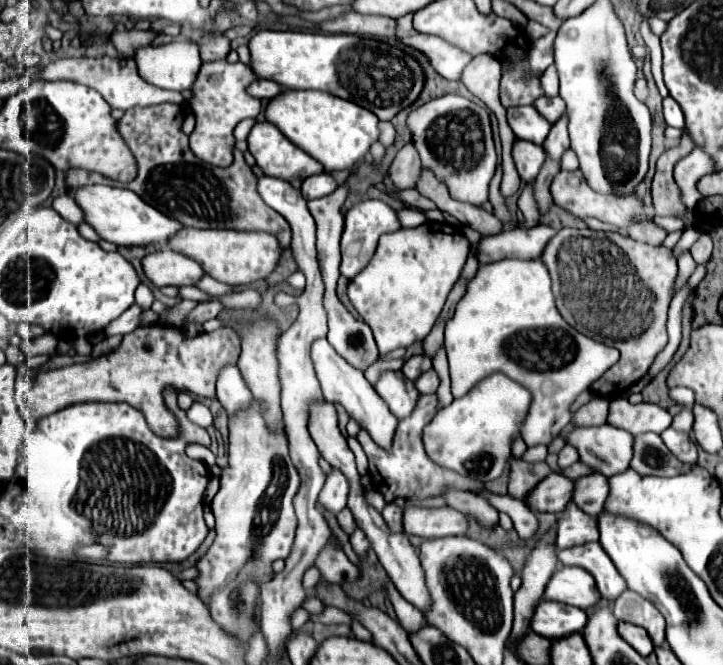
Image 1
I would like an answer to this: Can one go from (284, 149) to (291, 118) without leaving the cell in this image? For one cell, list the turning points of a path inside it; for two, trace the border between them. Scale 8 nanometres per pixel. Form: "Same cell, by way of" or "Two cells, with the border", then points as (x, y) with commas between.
Two cells, with the border (267, 120), (275, 125), (281, 133), (284, 133), (289, 141), (297, 144), (297, 147), (300, 147), (305, 153), (312, 155), (321, 165)

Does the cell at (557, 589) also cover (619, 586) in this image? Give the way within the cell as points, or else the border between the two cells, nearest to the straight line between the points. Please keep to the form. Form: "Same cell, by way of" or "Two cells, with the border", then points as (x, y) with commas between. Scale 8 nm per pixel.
Two cells, with the border (562, 566), (568, 564), (571, 567), (585, 568), (585, 571), (588, 571), (596, 581), (597, 589), (602, 598)

